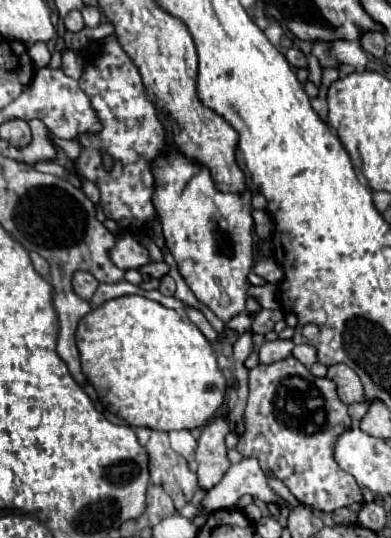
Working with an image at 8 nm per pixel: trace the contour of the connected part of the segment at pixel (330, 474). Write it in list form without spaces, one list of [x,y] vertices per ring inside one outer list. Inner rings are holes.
[[[294,357],[280,367],[254,367],[250,375],[250,395],[244,409],[244,433],[236,449],[242,457],[258,459],[264,473],[280,479],[304,505],[324,513],[362,503],[362,489],[354,477],[342,471],[334,459],[340,433],[352,429],[348,407],[338,399],[330,379],[314,377]]]

